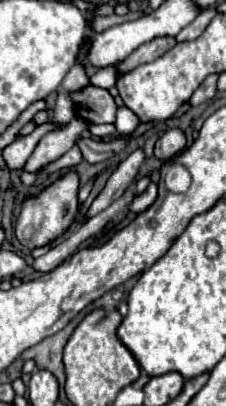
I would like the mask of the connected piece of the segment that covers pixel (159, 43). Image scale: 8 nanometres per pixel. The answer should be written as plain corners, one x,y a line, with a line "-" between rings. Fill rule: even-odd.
155,38
155,40
147,42
147,44
143,44
143,46
139,46
133,54
129,54
123,62
117,64
117,76
129,74
129,72
135,70
137,66
157,60
157,58
163,56
167,50
171,50
175,44
177,44
177,40
173,40
173,38

